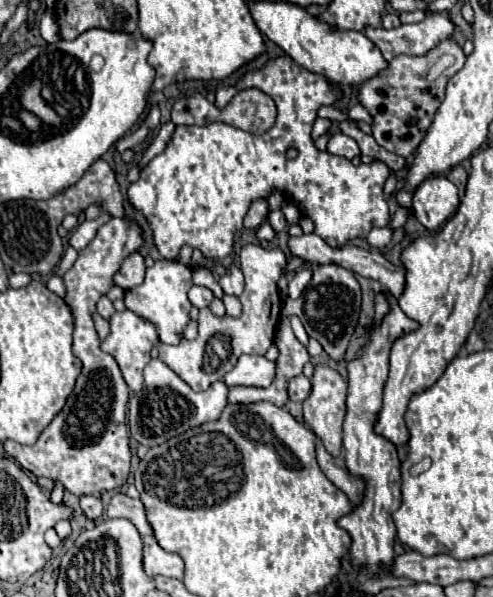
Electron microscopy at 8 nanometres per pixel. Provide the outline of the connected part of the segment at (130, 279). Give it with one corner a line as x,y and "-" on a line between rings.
133,253
123,261
119,271
113,275
113,283
119,285
121,289
131,289
135,285
141,285
143,277
145,277
143,257
139,253

